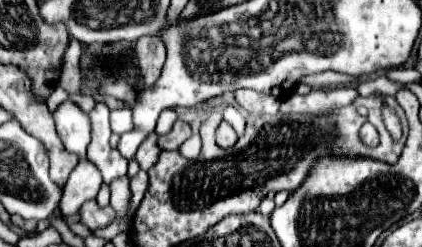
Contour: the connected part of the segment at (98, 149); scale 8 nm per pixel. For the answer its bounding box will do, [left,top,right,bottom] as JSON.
[87,103,127,185]

